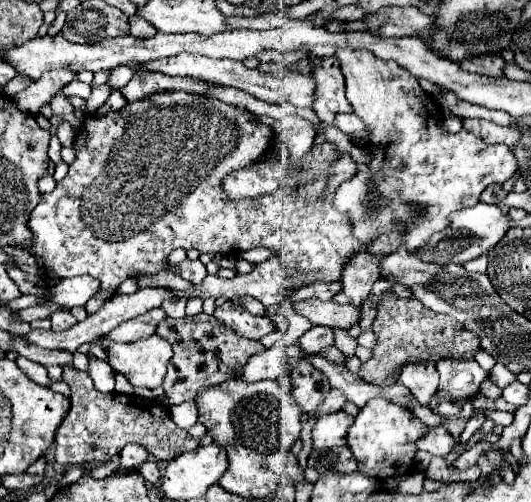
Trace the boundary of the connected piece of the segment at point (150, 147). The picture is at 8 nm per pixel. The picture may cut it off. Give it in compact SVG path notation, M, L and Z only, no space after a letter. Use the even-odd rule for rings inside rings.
M158 92L156 96L148 96L148 100L140 100L140 102L136 102L136 104L126 104L122 110L118 110L118 112L108 112L106 116L102 116L102 118L88 118L84 124L82 124L82 128L80 128L80 132L78 132L78 136L76 136L76 142L74 142L74 146L76 146L76 160L70 164L70 172L56 184L56 188L52 190L52 192L48 192L48 194L42 194L42 198L40 198L40 204L32 210L32 216L30 216L30 224L28 224L28 228L30 228L30 232L32 232L32 246L28 246L26 250L38 260L38 264L42 266L42 268L46 268L48 272L52 272L54 276L58 276L58 278L70 278L70 276L78 276L78 274L90 274L90 276L94 276L94 278L98 278L100 280L100 290L94 294L94 297L91 298L85 308L89 315L98 312L104 304L106 304L106 300L114 294L114 290L126 280L126 278L130 278L130 276L142 276L142 274L146 274L146 276L150 276L150 274L158 274L160 270L166 270L168 268L168 256L170 256L170 252L172 250L176 250L176 248L184 248L184 250L198 250L198 252L210 252L210 254L232 254L232 252L244 252L246 250L246 246L264 246L264 248L268 248L268 250L272 250L272 252L276 252L276 254L280 254L282 256L282 260L284 260L284 264L288 264L288 266L296 266L296 268L302 268L302 270L318 270L318 272L324 272L324 280L326 282L316 282L316 284L308 284L308 286L304 286L304 288L300 288L300 290L296 290L294 292L294 296L292 296L292 300L308 300L308 298L320 298L320 300L332 300L340 290L342 290L342 284L340 282L336 282L336 280L340 280L342 278L342 264L352 256L352 254L356 254L356 252L362 252L364 250L364 244L362 242L358 242L354 236L352 236L352 226L350 226L350 220L348 220L348 216L344 216L344 214L340 214L340 212L336 212L334 208L332 208L332 196L334 196L334 190L336 190L336 184L340 184L340 182L344 182L344 180L348 180L348 178L352 178L352 172L356 172L356 162L350 158L350 156L340 156L340 158L336 158L334 156L334 146L332 144L328 144L328 142L324 142L322 144L322 148L312 148L312 142L314 142L314 136L316 136L316 130L312 128L312 124L308 122L308 120L304 120L304 118L300 118L300 116L284 116L282 120L278 120L276 122L276 126L274 126L274 142L272 142L272 130L268 128L268 126L264 126L264 124L260 124L254 116L250 116L248 112L244 112L242 108L236 108L236 106L230 106L230 104L224 104L224 102L220 102L220 100L216 100L216 98L212 98L212 96L196 96L196 94L184 94L184 92ZM228 174L228 192L226 192L226 188L220 184L220 180L224 178ZM326 194L326 200L324 200L324 204L318 204L318 198L320 196L324 196Z

